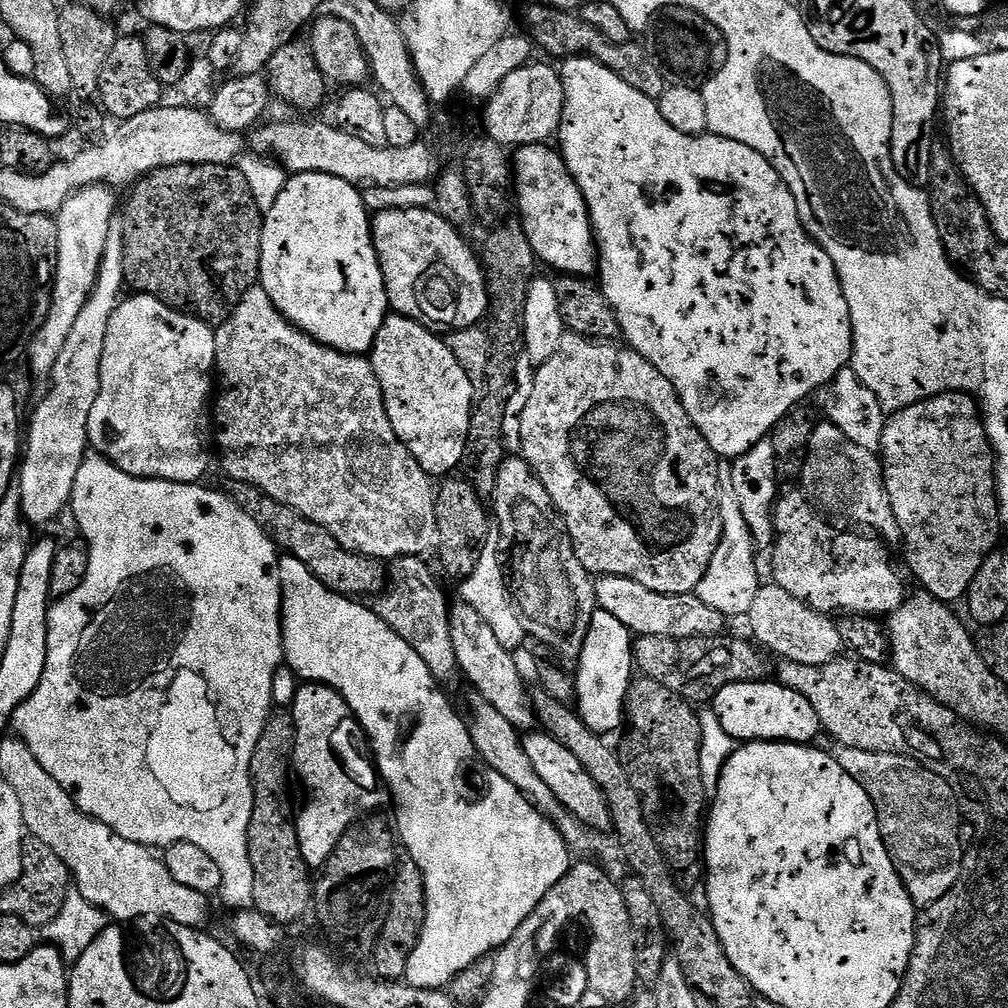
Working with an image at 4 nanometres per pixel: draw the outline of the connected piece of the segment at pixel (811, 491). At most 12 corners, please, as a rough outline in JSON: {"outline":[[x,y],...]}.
{"outline":[[831,421],[806,445],[802,491],[821,513],[899,545],[877,453]]}

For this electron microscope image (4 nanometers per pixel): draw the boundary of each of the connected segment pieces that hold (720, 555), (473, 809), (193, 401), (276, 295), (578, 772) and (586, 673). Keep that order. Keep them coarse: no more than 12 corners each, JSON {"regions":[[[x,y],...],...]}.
{"regions":[[[717,461],[722,531],[695,595],[742,618],[760,587],[758,551]],[[283,597],[284,658],[347,702],[396,799],[444,990],[574,856],[367,603]],[[117,304],[89,445],[203,481],[215,331]],[[295,173],[259,287],[295,328],[371,353],[390,314],[357,185]],[[549,732],[523,743],[535,773],[593,833],[610,806],[582,762]],[[591,616],[576,709],[589,729],[623,725],[634,679],[631,631]]]}

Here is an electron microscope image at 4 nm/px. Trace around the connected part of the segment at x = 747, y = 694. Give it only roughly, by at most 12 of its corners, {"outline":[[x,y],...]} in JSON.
{"outline":[[765,678],[722,686],[714,711],[736,742],[811,745],[814,706]]}

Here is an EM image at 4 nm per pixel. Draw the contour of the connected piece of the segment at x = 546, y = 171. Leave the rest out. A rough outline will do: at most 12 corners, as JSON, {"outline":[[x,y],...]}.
{"outline":[[514,152],[514,200],[556,274],[592,278],[592,220],[564,157]]}

